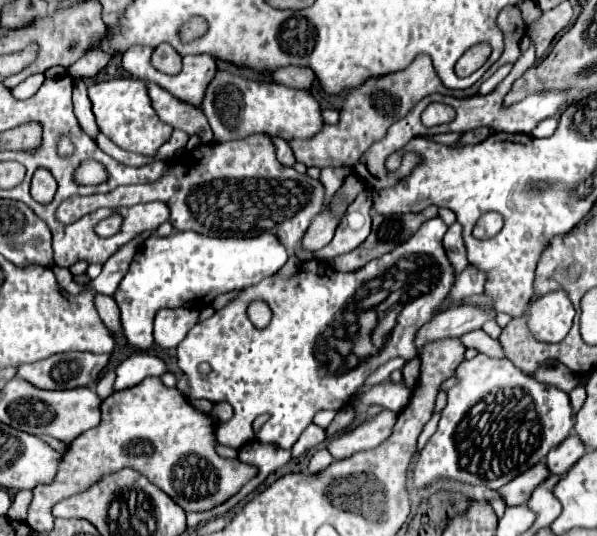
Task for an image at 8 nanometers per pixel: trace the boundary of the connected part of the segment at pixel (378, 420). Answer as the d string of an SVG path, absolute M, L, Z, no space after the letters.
M380 411L370 421L364 421L352 431L336 435L328 441L328 451L334 459L346 459L358 451L368 451L378 447L390 433L396 423L396 415L392 411Z

